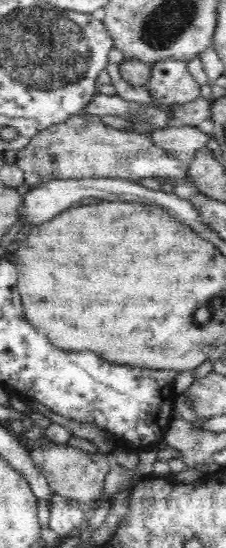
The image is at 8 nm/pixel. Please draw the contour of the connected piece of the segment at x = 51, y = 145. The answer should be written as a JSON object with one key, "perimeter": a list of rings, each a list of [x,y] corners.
{"perimeter":[[[85,113],[72,115],[64,122],[49,126],[38,133],[22,151],[17,152],[16,164],[25,172],[24,183],[31,188],[39,187],[54,179],[72,178],[115,178],[138,181],[140,178],[170,177],[178,183],[185,179],[190,181],[189,163],[182,162],[179,156],[159,148],[146,135],[106,126],[99,116]]]}

